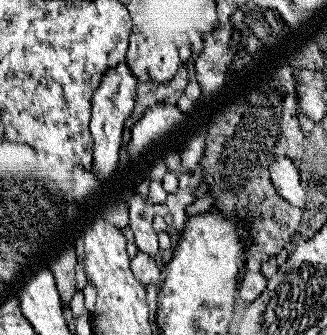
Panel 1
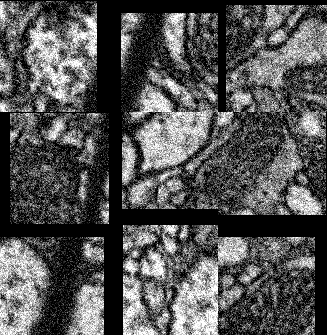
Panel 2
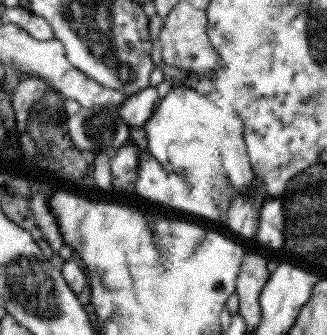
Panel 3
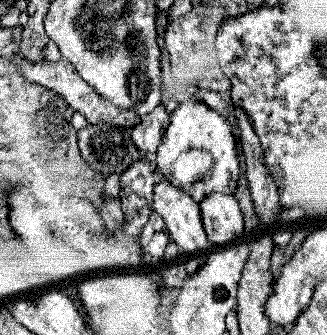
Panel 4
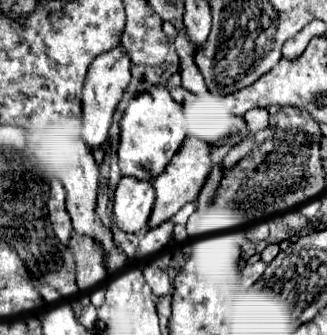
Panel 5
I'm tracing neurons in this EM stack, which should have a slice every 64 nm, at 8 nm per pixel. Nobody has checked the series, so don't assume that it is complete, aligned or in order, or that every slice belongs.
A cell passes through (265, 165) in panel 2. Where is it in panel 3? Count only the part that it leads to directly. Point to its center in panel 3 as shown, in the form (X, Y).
(49, 163)

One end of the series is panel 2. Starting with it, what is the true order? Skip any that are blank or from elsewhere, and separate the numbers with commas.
2, 5, 1, 3, 4

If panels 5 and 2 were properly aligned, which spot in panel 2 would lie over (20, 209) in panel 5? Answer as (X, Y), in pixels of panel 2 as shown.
(46, 204)

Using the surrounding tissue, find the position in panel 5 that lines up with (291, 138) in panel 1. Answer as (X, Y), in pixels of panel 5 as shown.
(313, 175)

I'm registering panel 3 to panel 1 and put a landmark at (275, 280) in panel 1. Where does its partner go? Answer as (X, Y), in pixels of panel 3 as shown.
(51, 264)

